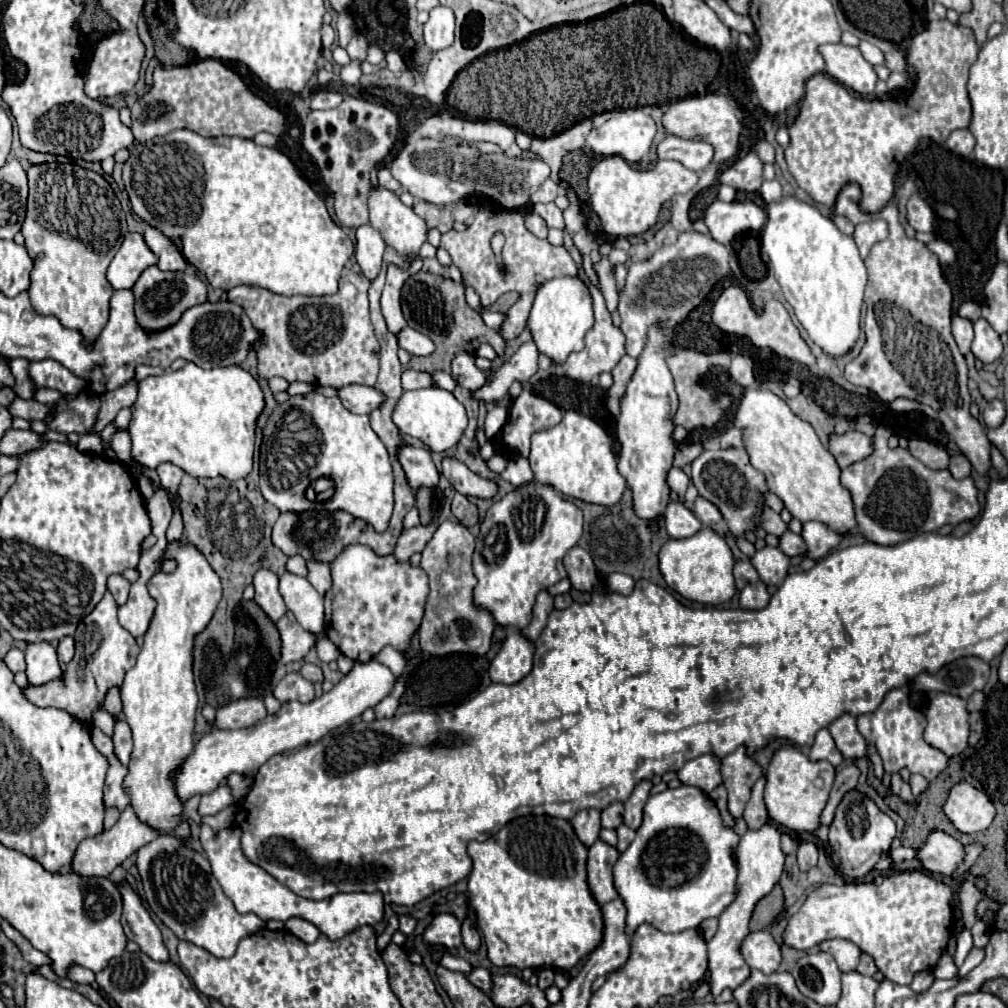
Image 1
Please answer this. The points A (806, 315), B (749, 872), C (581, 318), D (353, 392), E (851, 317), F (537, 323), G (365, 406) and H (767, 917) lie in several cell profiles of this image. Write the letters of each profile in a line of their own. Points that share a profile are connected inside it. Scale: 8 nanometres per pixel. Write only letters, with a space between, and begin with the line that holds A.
A E
B
C F
D G
H

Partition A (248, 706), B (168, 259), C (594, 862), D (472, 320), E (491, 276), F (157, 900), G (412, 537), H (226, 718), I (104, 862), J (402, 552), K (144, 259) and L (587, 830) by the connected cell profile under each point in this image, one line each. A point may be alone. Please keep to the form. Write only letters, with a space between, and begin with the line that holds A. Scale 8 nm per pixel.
A H
B
C
D
E
F
G J
I
K
L

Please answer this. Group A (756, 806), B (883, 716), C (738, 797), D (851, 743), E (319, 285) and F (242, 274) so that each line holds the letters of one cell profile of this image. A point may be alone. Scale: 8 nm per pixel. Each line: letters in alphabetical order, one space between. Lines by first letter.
A
B
C
D
E F

